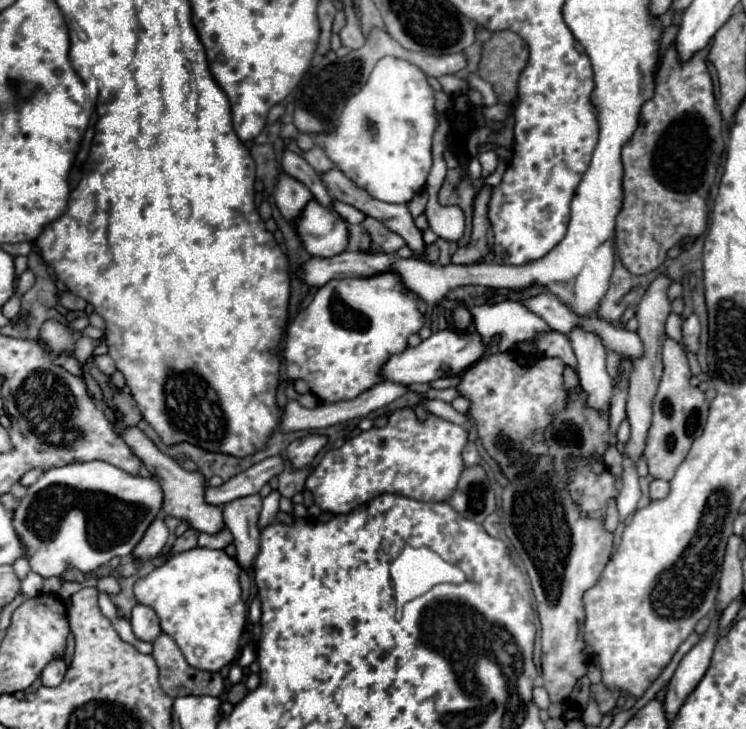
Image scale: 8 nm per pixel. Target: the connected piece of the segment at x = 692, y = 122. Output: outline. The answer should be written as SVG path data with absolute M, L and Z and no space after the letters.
M671 46L657 72L655 94L641 106L639 126L621 148L623 208L617 214L615 244L631 274L647 274L659 268L667 250L679 240L705 232L705 200L723 150L725 132L705 54L695 54L687 64L679 64Z

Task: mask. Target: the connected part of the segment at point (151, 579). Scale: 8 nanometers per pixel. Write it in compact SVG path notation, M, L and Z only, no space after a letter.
M193 548L171 556L163 566L137 580L135 598L157 612L161 630L177 642L189 666L221 672L223 666L235 660L247 620L247 604L241 600L239 574L241 568L237 560L227 552Z

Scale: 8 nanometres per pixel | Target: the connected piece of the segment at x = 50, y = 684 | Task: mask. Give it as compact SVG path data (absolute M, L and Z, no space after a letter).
M57 658L57 660L53 660L51 664L45 666L45 670L41 674L41 684L47 686L47 688L55 688L55 686L59 686L63 682L65 672L67 672L65 658Z

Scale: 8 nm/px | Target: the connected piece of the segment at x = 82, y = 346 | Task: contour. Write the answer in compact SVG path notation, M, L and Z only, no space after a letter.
M81 336L81 338L75 342L75 358L77 358L81 364L85 364L87 358L93 354L93 348L95 348L93 340L91 340L89 336Z

